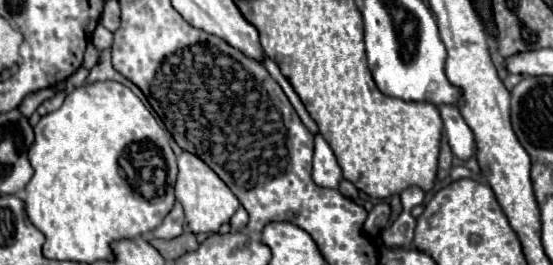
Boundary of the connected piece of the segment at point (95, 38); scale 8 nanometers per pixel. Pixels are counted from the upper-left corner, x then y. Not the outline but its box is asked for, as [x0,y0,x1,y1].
[91,24,113,50]

